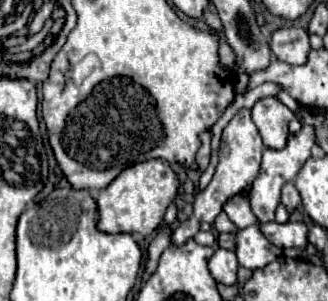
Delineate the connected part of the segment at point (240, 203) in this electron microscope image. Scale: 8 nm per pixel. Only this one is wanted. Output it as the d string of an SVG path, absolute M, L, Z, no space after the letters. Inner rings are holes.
M236 194L234 198L230 198L224 206L224 212L238 228L246 228L246 226L252 226L258 222L258 218L254 218L254 212L250 210L248 194Z

